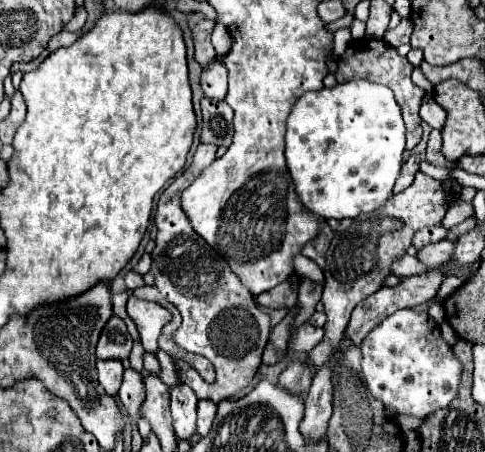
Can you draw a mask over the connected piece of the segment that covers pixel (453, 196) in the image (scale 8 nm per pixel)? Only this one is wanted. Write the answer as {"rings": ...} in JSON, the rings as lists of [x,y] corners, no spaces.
{"rings":[[[447,179],[447,181],[443,181],[441,185],[443,185],[443,193],[445,193],[445,209],[449,209],[449,207],[459,199],[461,185],[459,185],[459,181],[455,181],[455,179]]]}

